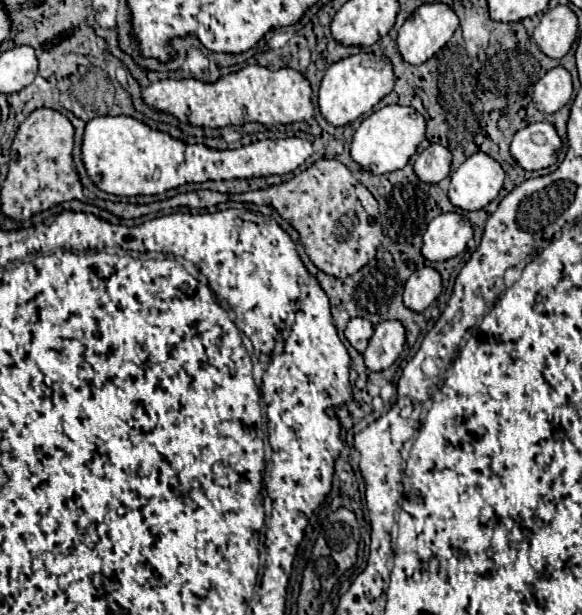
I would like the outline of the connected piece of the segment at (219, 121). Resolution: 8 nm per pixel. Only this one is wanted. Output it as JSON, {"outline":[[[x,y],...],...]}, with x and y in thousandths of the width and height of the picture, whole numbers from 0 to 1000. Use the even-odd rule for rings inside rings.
{"outline":[[[443,104],[419,107],[409,117],[388,120],[364,137],[316,127],[316,130],[271,130],[244,146],[244,159],[254,172],[302,189],[309,198],[326,198],[337,205],[378,208],[392,202],[423,202],[447,198],[457,205],[467,202],[498,202],[515,195],[533,195],[540,185],[536,169],[536,140],[533,133],[502,111],[464,114]]]}

